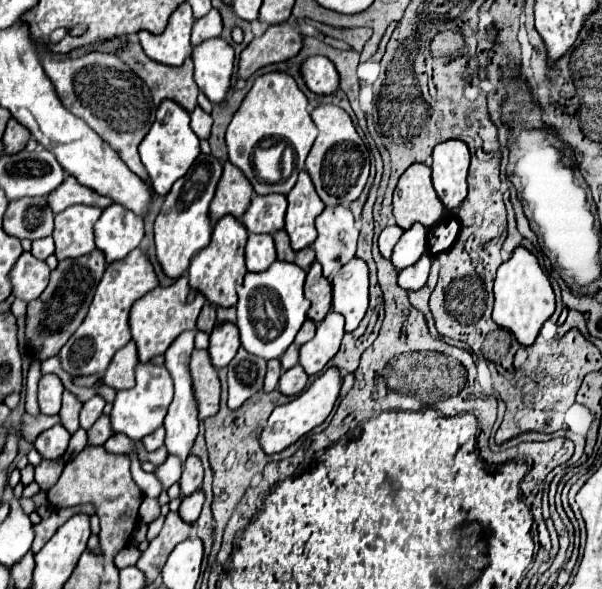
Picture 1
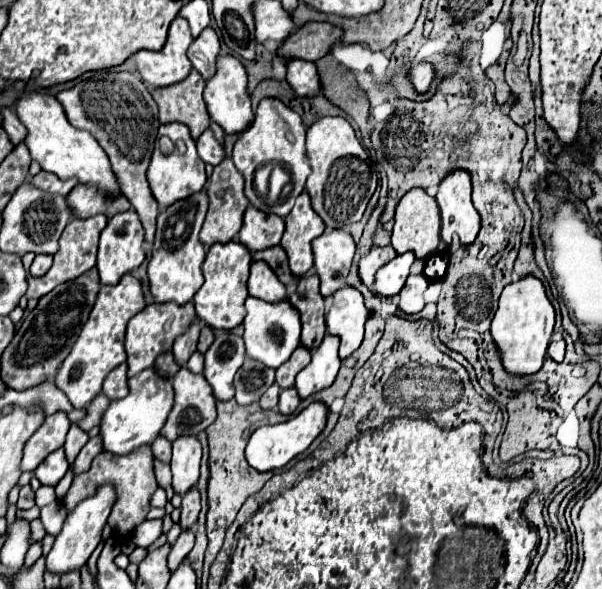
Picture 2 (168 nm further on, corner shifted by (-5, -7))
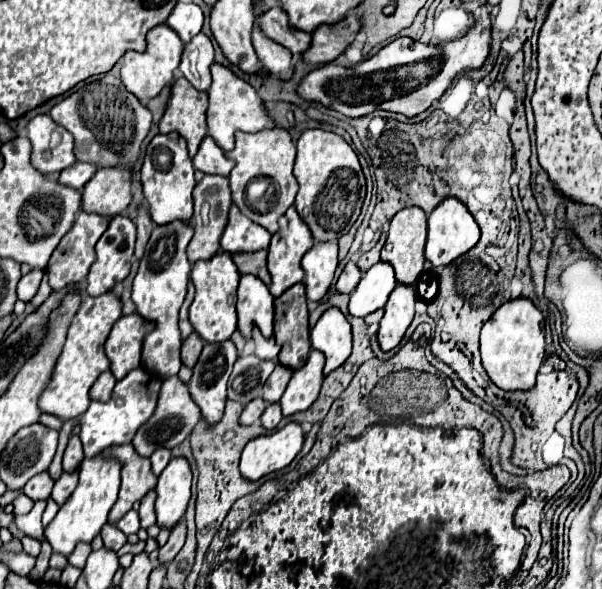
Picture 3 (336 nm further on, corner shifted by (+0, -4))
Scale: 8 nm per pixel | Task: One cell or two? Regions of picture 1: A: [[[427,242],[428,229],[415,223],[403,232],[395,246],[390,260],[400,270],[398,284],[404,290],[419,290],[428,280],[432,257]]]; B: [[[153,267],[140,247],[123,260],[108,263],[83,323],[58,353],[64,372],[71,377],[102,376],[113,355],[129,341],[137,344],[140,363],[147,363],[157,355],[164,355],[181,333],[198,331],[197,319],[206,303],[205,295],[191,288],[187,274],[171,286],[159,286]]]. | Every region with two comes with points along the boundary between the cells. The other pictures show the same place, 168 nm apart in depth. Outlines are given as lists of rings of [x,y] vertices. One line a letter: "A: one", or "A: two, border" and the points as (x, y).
A: two, border (427, 251), (409, 266), (403, 267), (400, 270)
B: two, border (158, 286), (147, 291), (130, 308), (128, 325), (132, 340)

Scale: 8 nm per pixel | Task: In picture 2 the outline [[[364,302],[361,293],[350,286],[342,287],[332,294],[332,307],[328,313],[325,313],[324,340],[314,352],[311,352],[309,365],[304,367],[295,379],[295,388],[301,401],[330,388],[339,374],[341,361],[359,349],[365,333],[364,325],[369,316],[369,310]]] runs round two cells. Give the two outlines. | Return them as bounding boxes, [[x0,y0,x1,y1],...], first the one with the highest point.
[[325,286,369,360],[295,334,341,401]]

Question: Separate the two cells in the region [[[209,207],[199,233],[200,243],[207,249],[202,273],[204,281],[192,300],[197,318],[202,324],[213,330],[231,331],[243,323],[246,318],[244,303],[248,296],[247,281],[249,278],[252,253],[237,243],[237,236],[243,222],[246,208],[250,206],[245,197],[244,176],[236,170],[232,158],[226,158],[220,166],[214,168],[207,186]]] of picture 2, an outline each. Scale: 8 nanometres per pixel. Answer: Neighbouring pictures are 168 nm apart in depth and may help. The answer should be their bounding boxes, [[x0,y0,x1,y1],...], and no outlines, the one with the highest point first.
[[199,157,250,250],[192,240,252,331]]

